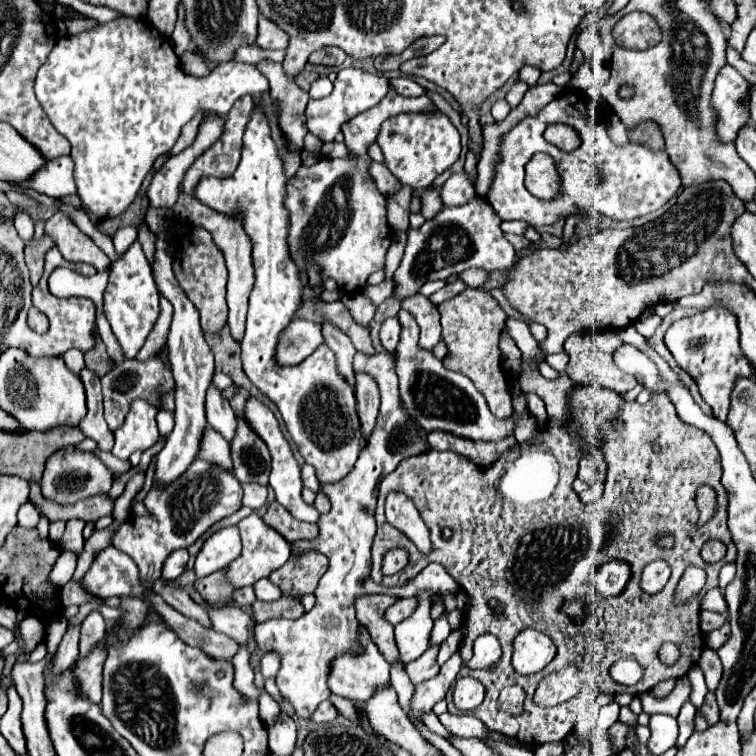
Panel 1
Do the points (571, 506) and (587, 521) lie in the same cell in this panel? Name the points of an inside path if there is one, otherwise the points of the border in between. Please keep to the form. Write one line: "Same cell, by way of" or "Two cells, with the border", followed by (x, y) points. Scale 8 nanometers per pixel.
Same cell, by way of (580, 515)

